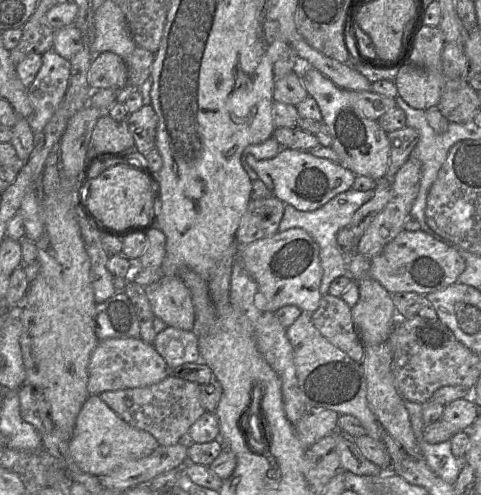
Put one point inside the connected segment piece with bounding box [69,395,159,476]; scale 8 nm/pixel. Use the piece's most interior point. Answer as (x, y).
(101, 442)

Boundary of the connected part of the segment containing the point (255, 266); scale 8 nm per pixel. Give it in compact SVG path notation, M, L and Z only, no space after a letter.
M300 228L256 240L240 249L238 260L257 283L255 305L259 310L275 313L283 306L296 306L311 314L319 306L322 278L319 247L311 236Z

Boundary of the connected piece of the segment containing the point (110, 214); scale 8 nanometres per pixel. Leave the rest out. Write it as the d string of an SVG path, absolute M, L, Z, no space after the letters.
M124 162L114 163L100 175L93 176L86 185L84 198L94 216L114 228L144 224L151 215L151 189L148 178Z

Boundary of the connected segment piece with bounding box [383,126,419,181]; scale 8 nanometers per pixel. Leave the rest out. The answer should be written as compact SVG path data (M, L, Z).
M408 126L388 133L390 144L389 163L383 179L391 181L394 178L398 170L410 157L418 138L418 132Z

